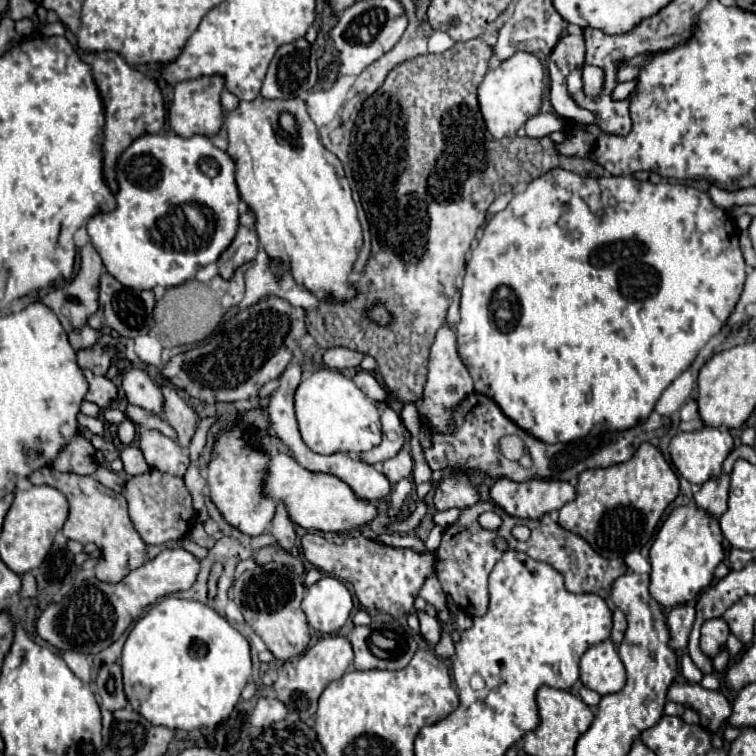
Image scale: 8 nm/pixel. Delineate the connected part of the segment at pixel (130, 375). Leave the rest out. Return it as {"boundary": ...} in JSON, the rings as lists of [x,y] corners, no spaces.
{"boundary":[[[133,366],[125,368],[123,390],[131,404],[143,408],[145,412],[149,412],[153,416],[159,416],[159,408],[163,408],[161,388],[143,370],[133,368]]]}

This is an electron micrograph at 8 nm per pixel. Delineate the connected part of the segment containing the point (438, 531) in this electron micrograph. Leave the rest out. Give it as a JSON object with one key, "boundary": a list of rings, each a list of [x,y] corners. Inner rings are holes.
{"boundary":[[[435,525],[433,527],[425,542],[425,545],[429,551],[434,552],[439,547],[443,532],[444,529],[441,526]]]}

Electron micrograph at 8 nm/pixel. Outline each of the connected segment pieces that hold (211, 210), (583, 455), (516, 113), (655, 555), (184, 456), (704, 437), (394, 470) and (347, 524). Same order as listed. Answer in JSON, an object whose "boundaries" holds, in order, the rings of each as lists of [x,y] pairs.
{"boundaries":[[[[145,134],[131,142],[117,162],[117,206],[103,218],[91,218],[87,234],[99,252],[107,272],[121,284],[135,290],[155,286],[171,288],[195,278],[197,270],[215,262],[231,244],[239,226],[239,190],[235,184],[235,164],[227,152],[211,144],[207,136],[181,138],[177,134]]],[[[651,412],[647,420],[639,422],[633,428],[627,430],[615,430],[615,432],[605,432],[599,436],[585,436],[581,440],[575,442],[567,442],[567,444],[545,444],[533,436],[529,436],[527,432],[523,432],[519,426],[515,426],[515,434],[521,436],[521,440],[525,442],[525,448],[533,460],[533,468],[521,468],[517,462],[501,462],[503,468],[499,468],[499,472],[495,472],[495,476],[509,476],[511,480],[517,482],[525,482],[525,480],[533,480],[533,478],[543,478],[543,480],[567,480],[567,482],[575,482],[575,478],[587,470],[587,468],[607,468],[611,464],[619,464],[619,462],[627,462],[633,452],[637,450],[637,446],[641,442],[649,442],[653,436],[661,438],[669,432],[671,428],[671,420],[663,418],[657,412]]],[[[517,52],[485,74],[483,82],[479,84],[477,96],[487,130],[495,138],[513,136],[531,116],[539,114],[543,80],[545,80],[545,68],[541,60],[531,52]]],[[[677,506],[663,522],[651,546],[651,596],[659,606],[677,606],[695,600],[713,582],[715,568],[723,562],[723,534],[719,518],[697,506]]],[[[141,430],[141,450],[151,468],[173,476],[185,476],[189,468],[189,454],[171,438],[157,430]]],[[[705,426],[697,432],[679,432],[677,436],[673,436],[669,444],[669,454],[683,478],[687,478],[691,484],[703,484],[721,474],[723,460],[729,456],[731,448],[733,448],[733,438],[729,432]]],[[[403,448],[395,458],[383,462],[383,474],[389,478],[389,482],[395,486],[401,478],[411,476],[413,472],[413,458],[407,448]]],[[[275,454],[267,468],[265,494],[275,502],[285,502],[287,512],[295,524],[305,530],[319,532],[345,532],[371,522],[377,516],[377,504],[363,500],[351,492],[351,488],[337,476],[305,470],[289,454]]]]}

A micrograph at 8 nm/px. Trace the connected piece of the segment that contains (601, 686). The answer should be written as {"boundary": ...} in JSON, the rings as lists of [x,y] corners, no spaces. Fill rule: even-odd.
{"boundary":[[[611,640],[591,646],[581,656],[579,670],[581,670],[581,684],[585,688],[599,692],[601,696],[615,694],[625,684],[625,668]]]}

